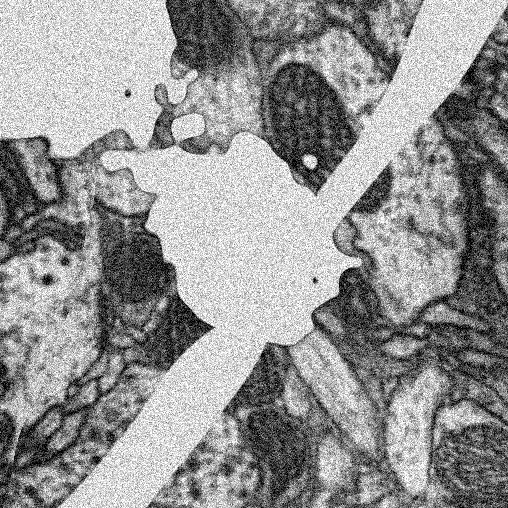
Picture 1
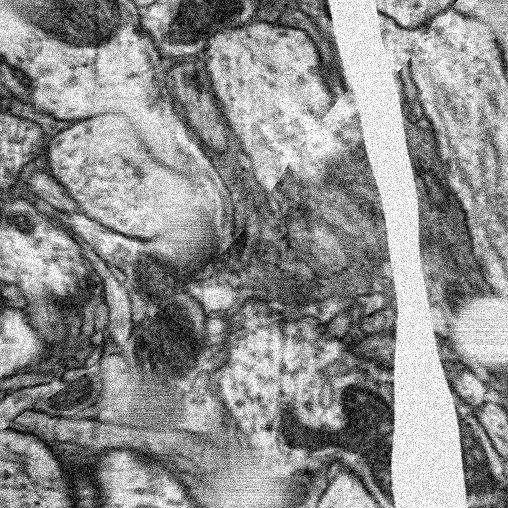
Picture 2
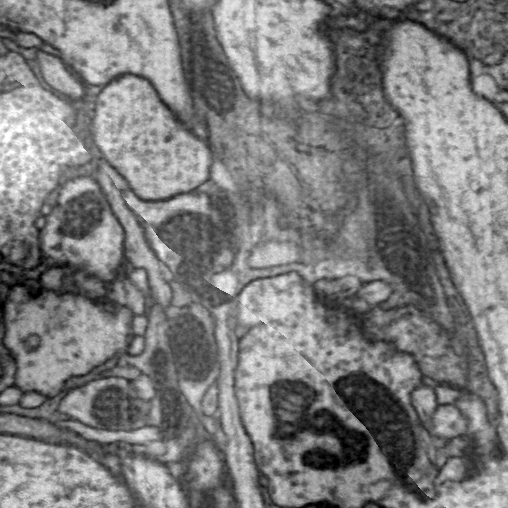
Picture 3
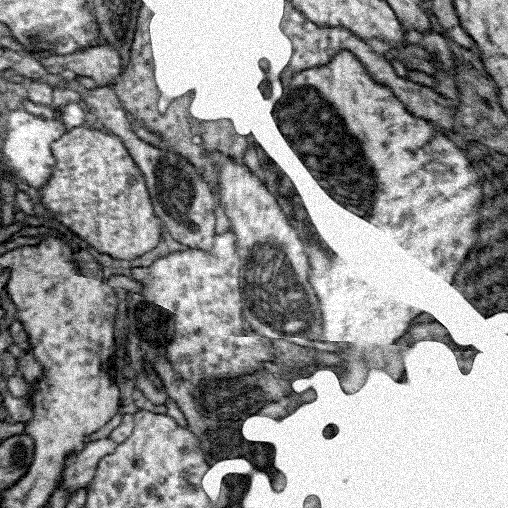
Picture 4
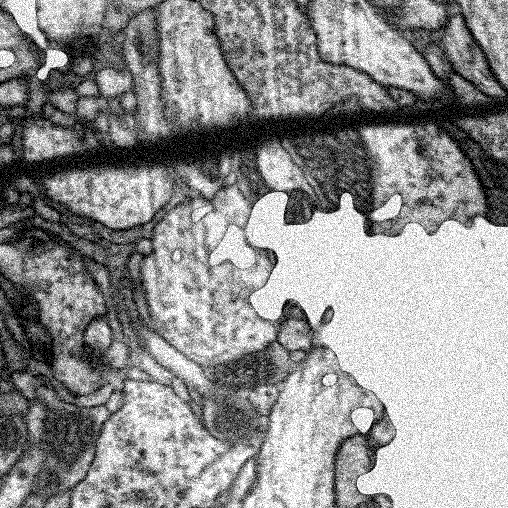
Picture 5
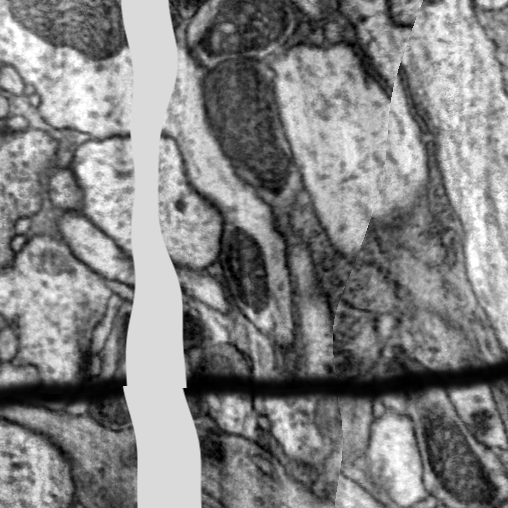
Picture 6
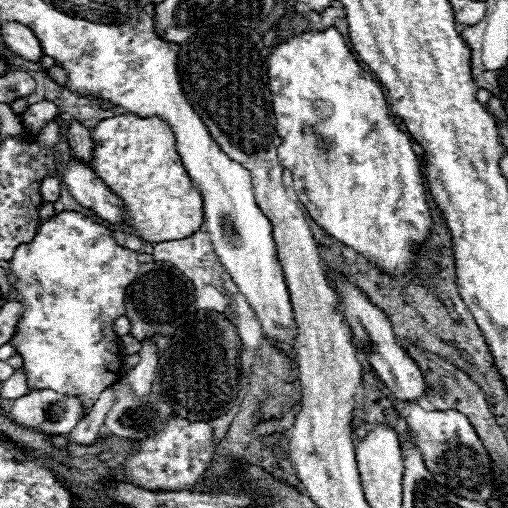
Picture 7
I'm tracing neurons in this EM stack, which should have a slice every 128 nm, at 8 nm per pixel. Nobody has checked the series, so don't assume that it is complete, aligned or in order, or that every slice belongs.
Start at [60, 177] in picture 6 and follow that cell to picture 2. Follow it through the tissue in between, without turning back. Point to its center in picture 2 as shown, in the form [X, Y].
[44, 185]

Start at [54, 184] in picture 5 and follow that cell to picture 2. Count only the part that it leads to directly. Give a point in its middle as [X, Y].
[119, 187]

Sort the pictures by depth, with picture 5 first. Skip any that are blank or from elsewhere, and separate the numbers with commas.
5, 4, 1, 7, 6, 2, 3

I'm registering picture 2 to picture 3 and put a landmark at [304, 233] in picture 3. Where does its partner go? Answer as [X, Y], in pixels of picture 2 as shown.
[309, 237]

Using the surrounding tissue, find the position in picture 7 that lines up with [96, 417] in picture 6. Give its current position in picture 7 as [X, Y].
[122, 431]

